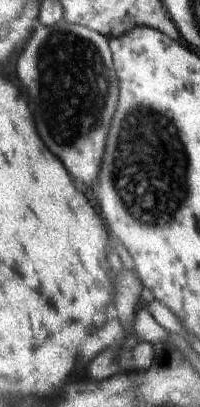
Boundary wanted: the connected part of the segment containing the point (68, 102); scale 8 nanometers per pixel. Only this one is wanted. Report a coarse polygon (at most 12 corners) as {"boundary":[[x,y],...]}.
{"boundary":[[39,26],[17,74],[41,140],[93,188],[119,98],[109,39]]}

